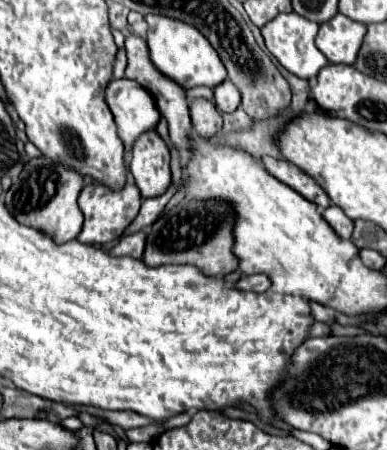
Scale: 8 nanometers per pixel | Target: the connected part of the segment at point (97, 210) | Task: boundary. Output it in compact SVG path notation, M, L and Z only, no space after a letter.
M127 182L123 190L109 190L107 186L101 184L85 184L79 194L79 208L85 220L77 240L83 244L109 244L117 240L139 214L139 206L141 206L141 194L133 182Z

